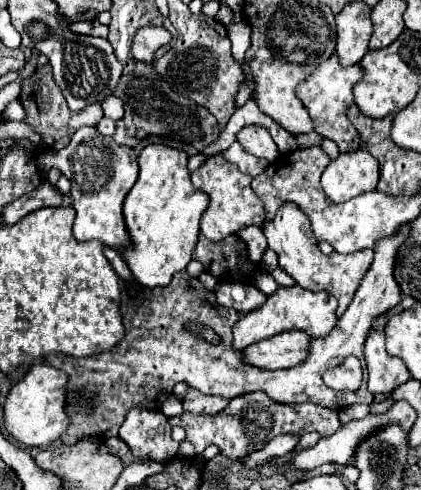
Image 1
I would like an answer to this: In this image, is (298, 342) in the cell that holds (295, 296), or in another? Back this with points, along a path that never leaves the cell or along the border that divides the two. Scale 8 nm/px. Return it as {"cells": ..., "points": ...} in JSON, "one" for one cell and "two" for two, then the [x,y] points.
{"cells":"two","points":[[243,351],[256,343],[275,337],[277,334],[287,330],[304,330],[304,333],[310,334],[314,339]]}

